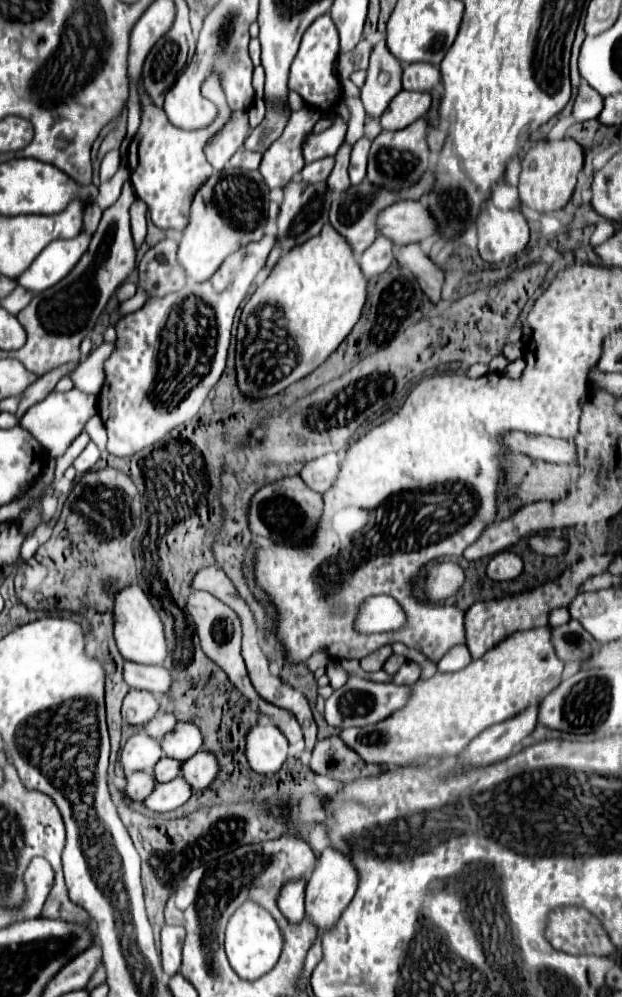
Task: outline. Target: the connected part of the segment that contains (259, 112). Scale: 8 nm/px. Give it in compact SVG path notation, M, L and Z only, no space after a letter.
M254 100L254 104L252 104L250 110L248 110L250 128L256 128L256 126L264 120L264 114L266 114L266 104L264 104L264 100Z

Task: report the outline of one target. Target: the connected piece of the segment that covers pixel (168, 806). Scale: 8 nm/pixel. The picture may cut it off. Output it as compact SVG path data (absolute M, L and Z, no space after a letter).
M176 776L170 782L158 784L154 792L144 800L144 804L154 812L170 812L186 804L192 794L194 794L194 788L186 780L182 780L182 776Z

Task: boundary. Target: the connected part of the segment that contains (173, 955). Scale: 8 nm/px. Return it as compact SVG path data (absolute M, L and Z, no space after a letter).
M182 926L162 928L162 968L168 976L174 976L180 970L184 938L186 938L186 928Z

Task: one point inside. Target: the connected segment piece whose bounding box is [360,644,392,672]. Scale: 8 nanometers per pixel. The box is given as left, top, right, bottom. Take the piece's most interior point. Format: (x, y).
(375, 661)

